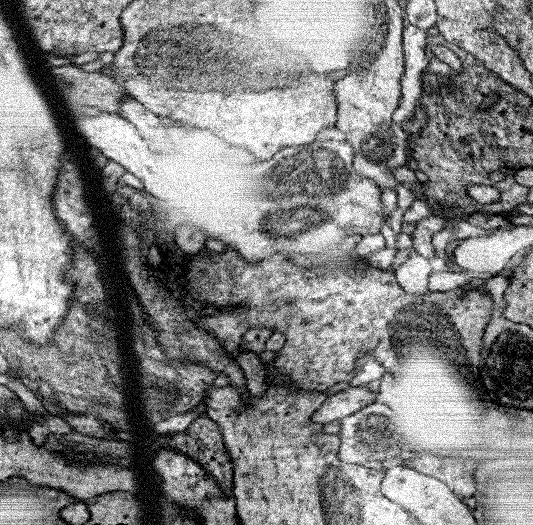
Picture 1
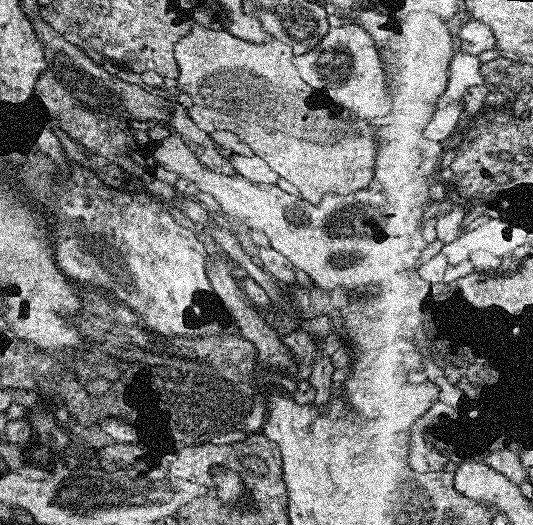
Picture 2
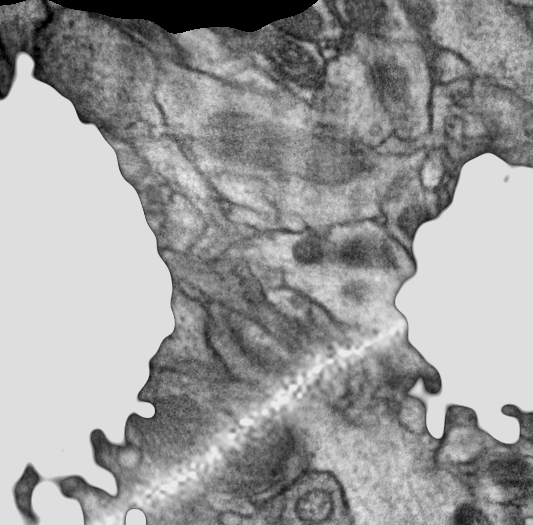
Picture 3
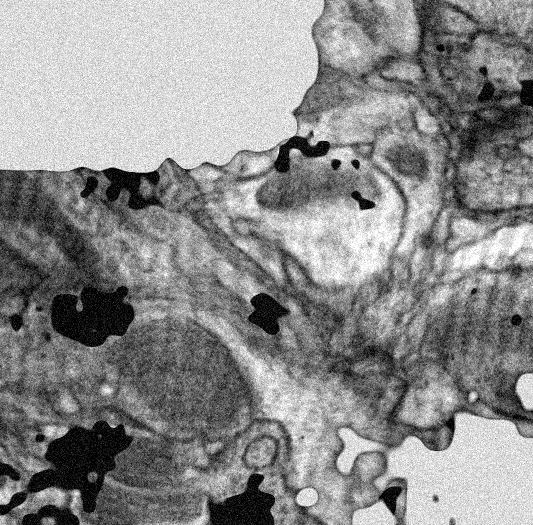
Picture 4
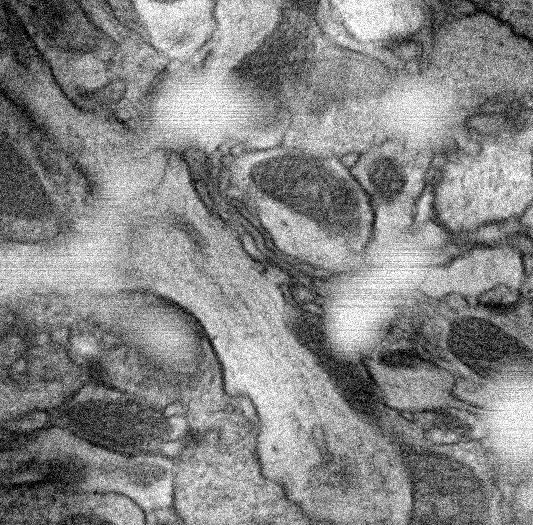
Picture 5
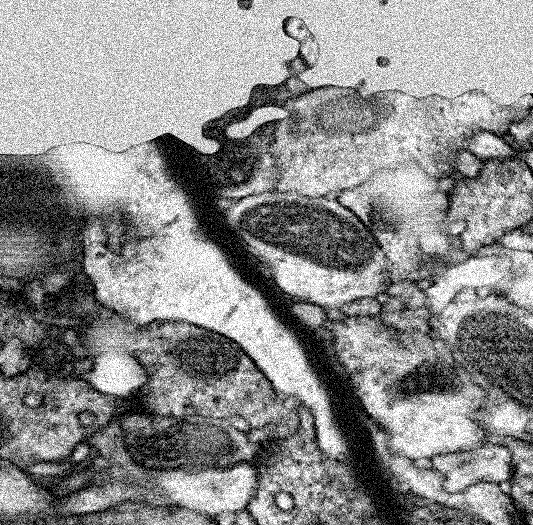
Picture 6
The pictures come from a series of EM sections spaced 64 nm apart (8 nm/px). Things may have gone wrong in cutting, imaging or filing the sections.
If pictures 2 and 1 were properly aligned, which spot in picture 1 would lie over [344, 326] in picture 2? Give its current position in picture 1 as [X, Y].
[279, 308]

